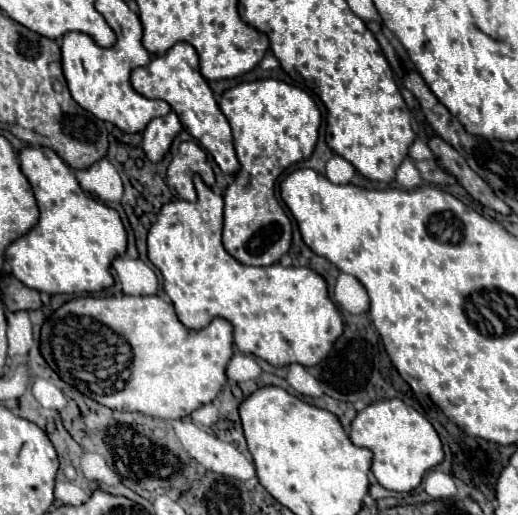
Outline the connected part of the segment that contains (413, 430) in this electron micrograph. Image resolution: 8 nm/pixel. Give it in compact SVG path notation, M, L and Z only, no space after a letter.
M394 398L394 400L380 400L370 404L368 408L364 408L362 412L358 412L356 420L350 426L350 440L356 446L368 448L374 454L374 464L372 464L372 474L376 476L376 480L392 492L410 492L414 488L420 486L422 476L438 466L444 460L444 450L442 450L442 442L434 430L434 426L420 414L416 412L412 406L406 406L402 400Z

